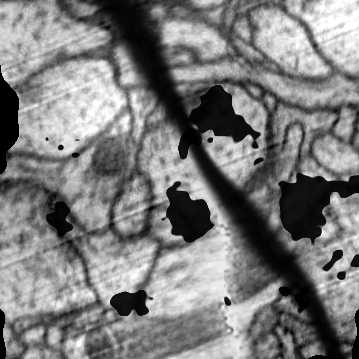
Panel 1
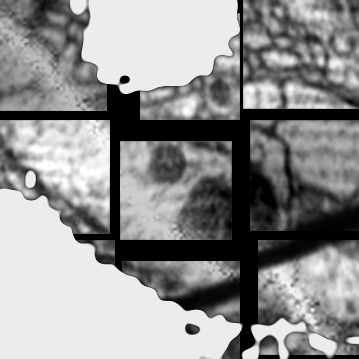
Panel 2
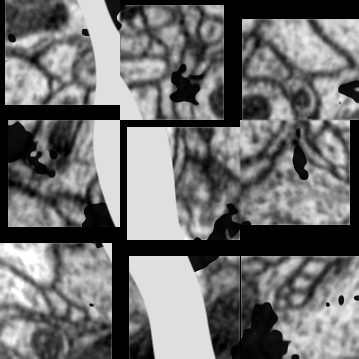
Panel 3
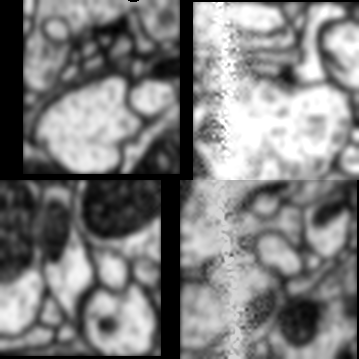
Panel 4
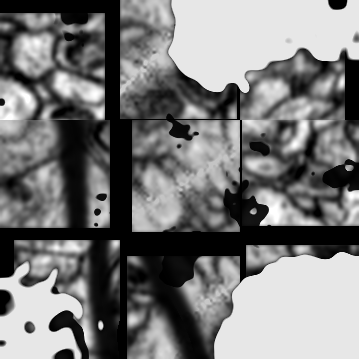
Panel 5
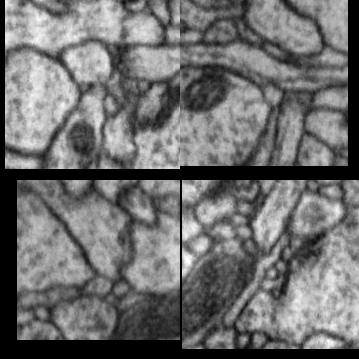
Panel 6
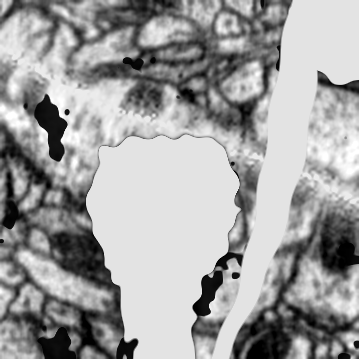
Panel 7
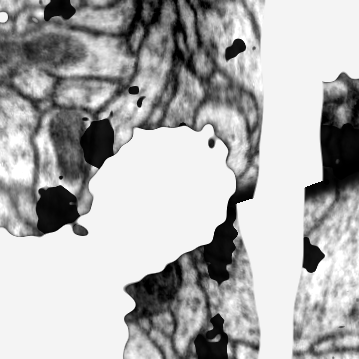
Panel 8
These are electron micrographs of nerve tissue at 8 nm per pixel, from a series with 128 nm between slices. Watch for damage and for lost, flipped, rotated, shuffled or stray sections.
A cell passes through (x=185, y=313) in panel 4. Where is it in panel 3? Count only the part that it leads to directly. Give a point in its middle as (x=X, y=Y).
(x=99, y=280)

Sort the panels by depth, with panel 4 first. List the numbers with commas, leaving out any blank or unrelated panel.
4, 2, 7, 1, 6, 3, 8, 5

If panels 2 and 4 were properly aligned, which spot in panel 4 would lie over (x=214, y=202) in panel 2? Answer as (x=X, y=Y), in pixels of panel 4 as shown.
(x=175, y=159)

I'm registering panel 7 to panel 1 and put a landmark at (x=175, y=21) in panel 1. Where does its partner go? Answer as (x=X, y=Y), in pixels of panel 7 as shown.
(x=152, y=16)

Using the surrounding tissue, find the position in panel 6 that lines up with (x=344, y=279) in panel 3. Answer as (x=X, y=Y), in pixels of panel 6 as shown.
(x=309, y=265)

